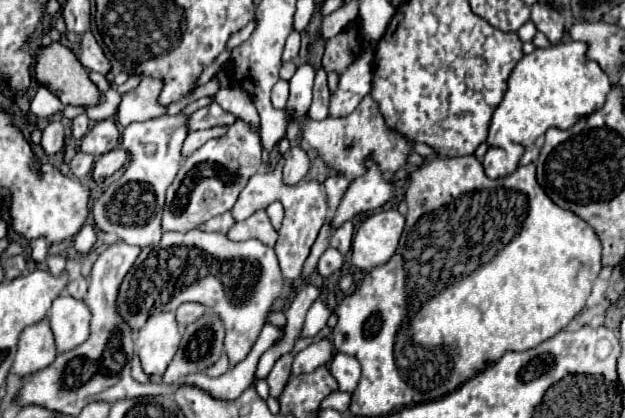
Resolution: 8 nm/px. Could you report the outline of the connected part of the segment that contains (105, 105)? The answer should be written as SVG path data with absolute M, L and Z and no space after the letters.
M110 88L106 92L104 101L95 106L85 108L88 118L92 122L99 122L108 119L117 113L118 106L121 102L121 94Z

